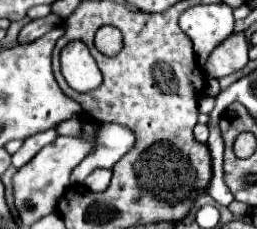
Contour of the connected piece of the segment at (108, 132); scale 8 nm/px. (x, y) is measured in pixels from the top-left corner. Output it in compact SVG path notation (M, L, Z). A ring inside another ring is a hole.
M113 123L101 125L97 133L97 149L81 165L73 169L71 181L83 183L85 177L97 167L111 169L125 153L129 153L129 149L133 149L133 141L135 135L133 131L129 131L129 127L113 125Z

